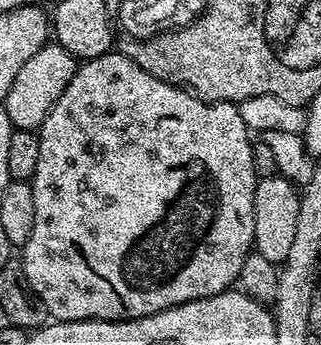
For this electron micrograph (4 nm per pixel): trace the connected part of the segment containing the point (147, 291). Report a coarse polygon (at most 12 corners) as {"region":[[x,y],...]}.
{"region":[[119,50],[38,129],[53,321],[229,291],[253,137]]}

